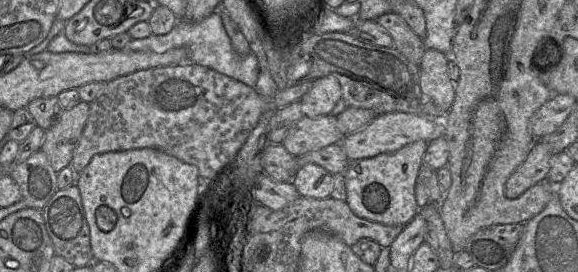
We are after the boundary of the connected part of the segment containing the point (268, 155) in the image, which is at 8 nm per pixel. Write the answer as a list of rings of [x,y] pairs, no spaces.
[[[268,143],[260,153],[262,169],[274,180],[292,183],[298,171],[296,157],[282,144]]]

